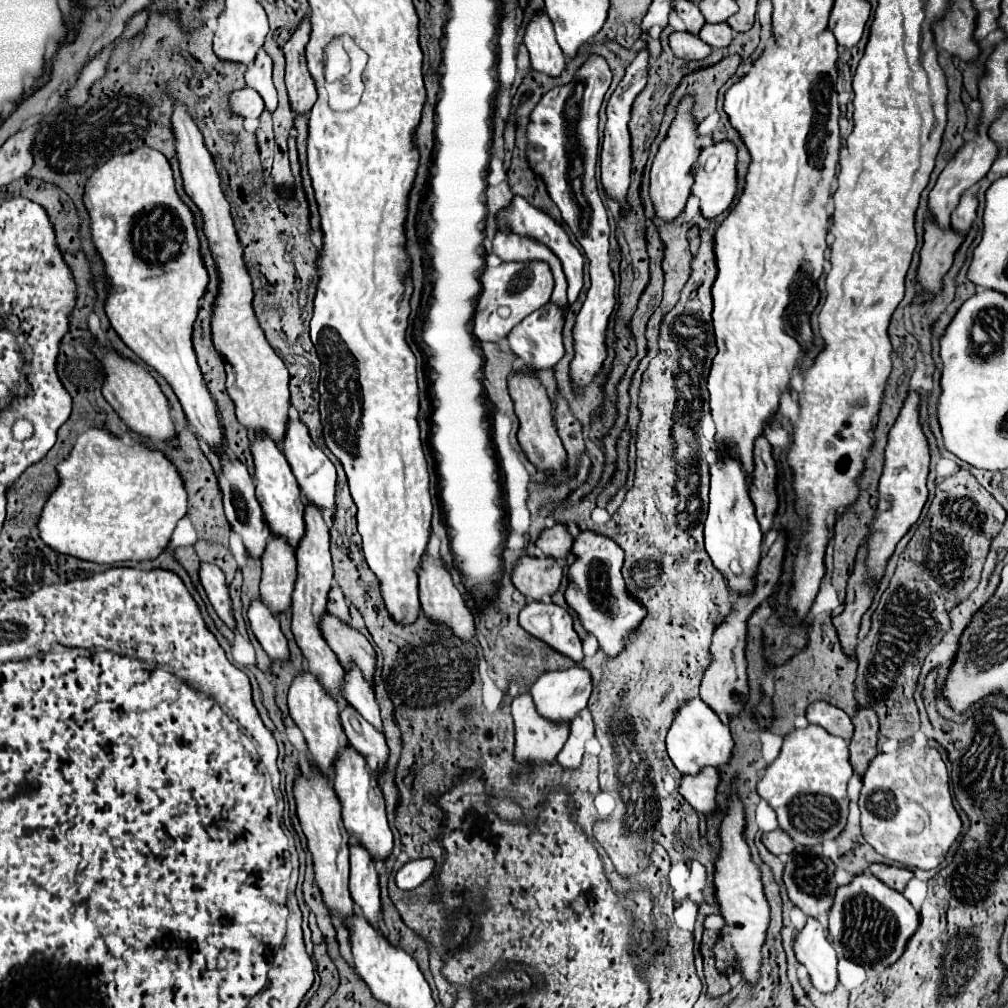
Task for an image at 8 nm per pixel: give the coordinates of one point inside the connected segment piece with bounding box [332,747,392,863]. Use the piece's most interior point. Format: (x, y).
(363, 813)

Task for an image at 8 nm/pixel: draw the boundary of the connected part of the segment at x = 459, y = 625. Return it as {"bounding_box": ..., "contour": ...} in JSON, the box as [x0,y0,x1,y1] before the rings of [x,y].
{"bounding_box":[420,555,480,653],"contour":[[[426,555],[424,561],[422,561],[422,571],[420,571],[420,603],[422,603],[422,611],[426,613],[426,617],[430,621],[434,621],[438,627],[450,629],[458,639],[462,639],[464,643],[472,645],[480,653],[480,643],[476,639],[474,617],[468,611],[468,607],[464,605],[462,593],[452,583],[452,577],[444,569],[444,563],[442,561],[440,563],[434,563],[434,559],[430,555]]]}

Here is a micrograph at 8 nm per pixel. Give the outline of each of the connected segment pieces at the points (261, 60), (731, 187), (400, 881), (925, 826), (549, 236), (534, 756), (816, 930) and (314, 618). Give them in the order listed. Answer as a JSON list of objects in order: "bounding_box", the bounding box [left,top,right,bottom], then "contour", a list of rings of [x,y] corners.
[{"bounding_box":[246,49,278,111],"contour":[[[262,49],[258,51],[254,65],[250,65],[246,71],[246,85],[260,93],[268,111],[276,109],[278,95],[276,95],[274,83],[272,83],[272,61]]]},{"bounding_box":[692,141,738,219],"contour":[[[718,141],[710,147],[702,149],[700,167],[692,185],[692,193],[700,199],[700,213],[706,219],[718,217],[722,211],[726,211],[738,191],[738,173],[736,173],[736,161],[738,161],[738,149],[732,141]]]},{"bounding_box":[396,857,434,889],"contour":[[[424,857],[424,859],[414,859],[408,861],[406,865],[400,867],[400,871],[396,873],[396,885],[400,889],[416,889],[418,885],[422,885],[434,871],[434,859],[432,857]]]},{"bounding_box":[858,747,962,869],"contour":[[[928,747],[924,753],[900,749],[894,753],[880,753],[872,759],[862,779],[862,791],[858,807],[862,811],[862,835],[864,839],[886,859],[898,861],[904,867],[936,869],[948,855],[950,847],[962,837],[962,819],[956,813],[948,789],[948,773],[940,753]]]},{"bounding_box":[496,197,584,305],"contour":[[[514,197],[512,203],[508,207],[504,207],[500,211],[500,215],[496,215],[496,227],[498,231],[502,233],[514,233],[514,235],[520,235],[520,237],[530,237],[534,241],[542,241],[542,245],[546,245],[562,263],[562,271],[566,275],[566,281],[568,281],[568,303],[572,305],[582,289],[582,277],[584,277],[584,259],[580,255],[580,251],[570,243],[566,231],[552,219],[548,217],[544,211],[532,207],[524,197]]]},{"bounding_box":[512,693,568,781],"contour":[[[522,693],[518,697],[512,699],[512,717],[514,717],[514,725],[516,725],[516,749],[514,749],[514,761],[518,763],[518,771],[512,773],[512,779],[518,781],[524,775],[530,775],[532,769],[542,767],[546,763],[552,763],[558,753],[562,751],[566,739],[568,739],[568,725],[560,725],[560,723],[552,723],[546,721],[538,715],[534,701],[528,693]]]},{"bounding_box":[794,919,838,993],"contour":[[[808,919],[794,943],[796,959],[808,969],[812,985],[822,993],[832,993],[838,985],[838,959],[832,943],[816,919]]]},{"bounding_box":[292,505,350,707],"contour":[[[310,505],[306,507],[304,517],[306,517],[306,537],[302,539],[302,545],[296,551],[298,577],[296,577],[294,597],[292,597],[292,633],[294,633],[298,647],[302,649],[304,657],[306,657],[308,671],[312,675],[316,675],[316,679],[322,683],[326,693],[340,707],[350,707],[350,703],[342,697],[344,667],[340,665],[336,653],[326,643],[322,629],[320,629],[322,617],[328,613],[326,605],[328,605],[328,593],[330,593],[330,583],[332,583],[332,575],[334,575],[332,555],[330,555],[330,529],[328,529],[322,513],[318,513],[318,509],[310,509]]]}]

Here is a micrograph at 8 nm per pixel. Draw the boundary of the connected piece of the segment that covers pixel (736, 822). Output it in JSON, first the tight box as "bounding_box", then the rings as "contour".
{"bounding_box":[714,801,770,983],"contour":[[[740,801],[730,803],[728,815],[722,819],[720,835],[722,835],[722,853],[716,861],[716,873],[714,873],[714,885],[716,885],[716,897],[720,903],[720,915],[726,921],[726,929],[722,931],[718,943],[716,943],[716,967],[720,971],[726,971],[732,963],[738,967],[746,981],[754,983],[758,979],[760,969],[760,947],[764,943],[764,933],[770,917],[770,909],[762,891],[760,871],[750,861],[750,849],[742,837],[744,831],[744,811]]]}

